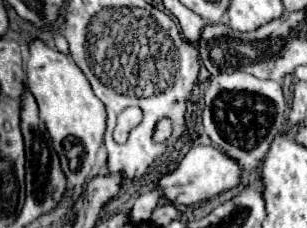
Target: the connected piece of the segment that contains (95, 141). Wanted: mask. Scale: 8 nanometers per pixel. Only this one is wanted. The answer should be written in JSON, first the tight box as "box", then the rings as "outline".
{"box":[27,38,107,206],"outline":[[[33,38],[29,42],[29,62],[27,62],[27,88],[37,100],[39,118],[43,120],[53,148],[59,154],[63,172],[69,180],[69,190],[65,194],[65,206],[71,206],[85,188],[85,180],[95,164],[97,150],[103,144],[103,134],[107,128],[105,104],[93,94],[89,80],[81,68],[65,54],[47,46],[43,40]]]}

